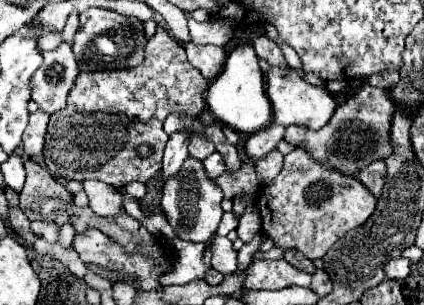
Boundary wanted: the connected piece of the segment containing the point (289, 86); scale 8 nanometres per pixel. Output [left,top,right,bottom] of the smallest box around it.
[267,67,337,129]

